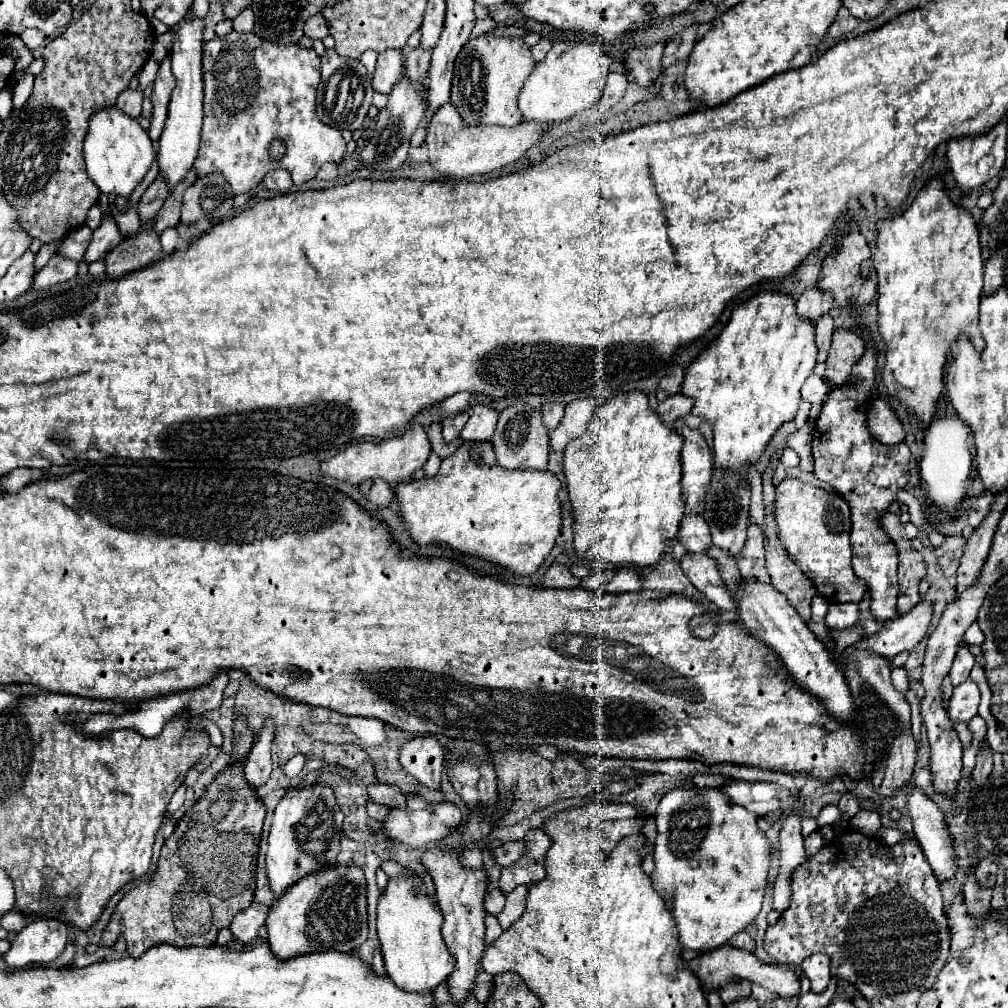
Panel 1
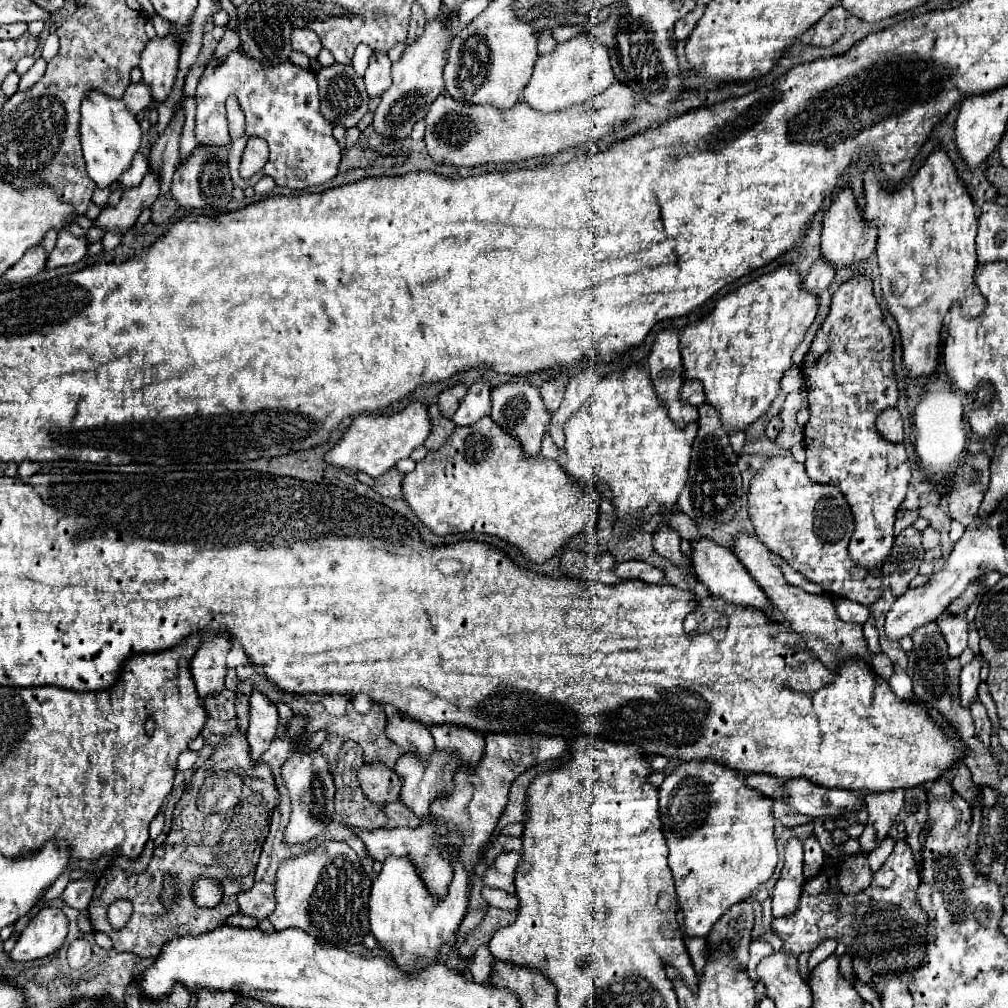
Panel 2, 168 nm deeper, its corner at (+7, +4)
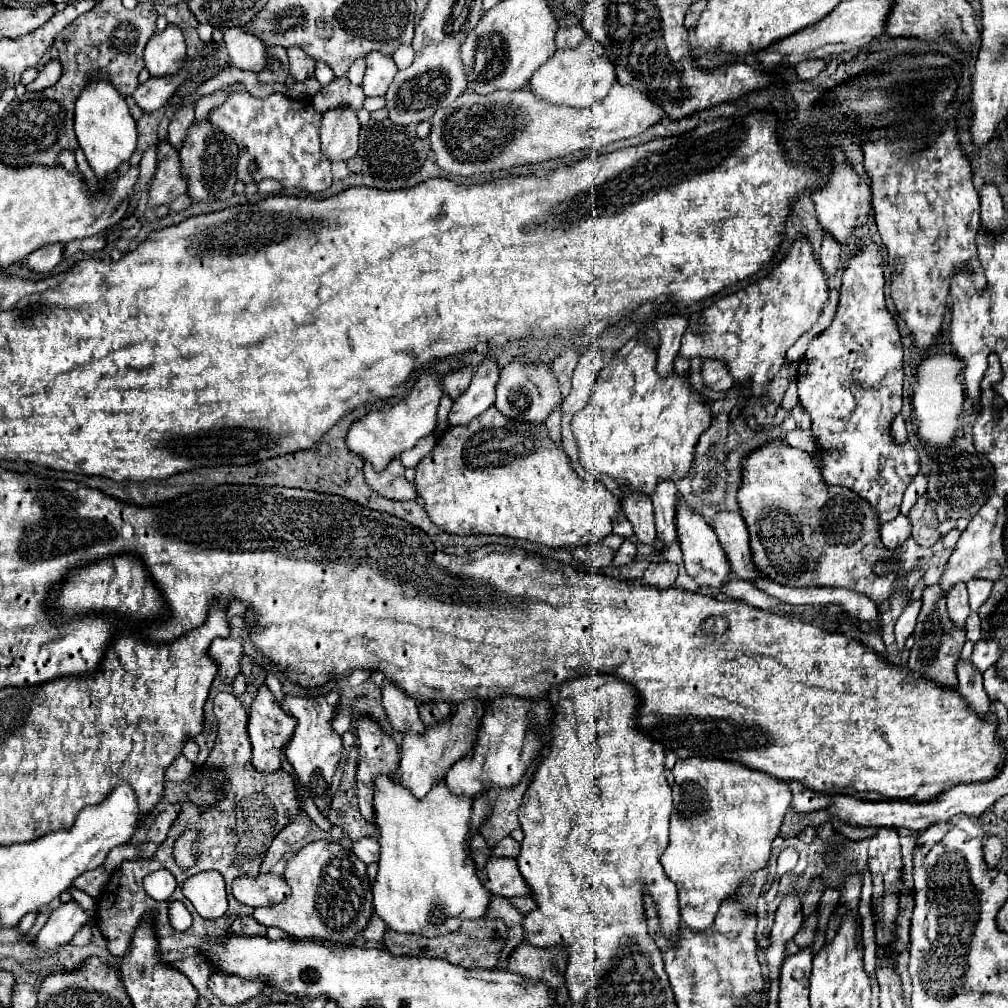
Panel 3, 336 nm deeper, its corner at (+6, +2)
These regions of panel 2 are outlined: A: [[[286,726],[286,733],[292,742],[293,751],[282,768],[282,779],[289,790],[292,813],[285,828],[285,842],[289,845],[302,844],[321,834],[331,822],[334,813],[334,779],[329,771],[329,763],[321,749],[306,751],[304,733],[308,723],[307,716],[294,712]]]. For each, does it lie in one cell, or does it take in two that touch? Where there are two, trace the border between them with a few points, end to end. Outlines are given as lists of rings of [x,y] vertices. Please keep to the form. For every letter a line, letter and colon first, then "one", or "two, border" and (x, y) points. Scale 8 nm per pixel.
A: one

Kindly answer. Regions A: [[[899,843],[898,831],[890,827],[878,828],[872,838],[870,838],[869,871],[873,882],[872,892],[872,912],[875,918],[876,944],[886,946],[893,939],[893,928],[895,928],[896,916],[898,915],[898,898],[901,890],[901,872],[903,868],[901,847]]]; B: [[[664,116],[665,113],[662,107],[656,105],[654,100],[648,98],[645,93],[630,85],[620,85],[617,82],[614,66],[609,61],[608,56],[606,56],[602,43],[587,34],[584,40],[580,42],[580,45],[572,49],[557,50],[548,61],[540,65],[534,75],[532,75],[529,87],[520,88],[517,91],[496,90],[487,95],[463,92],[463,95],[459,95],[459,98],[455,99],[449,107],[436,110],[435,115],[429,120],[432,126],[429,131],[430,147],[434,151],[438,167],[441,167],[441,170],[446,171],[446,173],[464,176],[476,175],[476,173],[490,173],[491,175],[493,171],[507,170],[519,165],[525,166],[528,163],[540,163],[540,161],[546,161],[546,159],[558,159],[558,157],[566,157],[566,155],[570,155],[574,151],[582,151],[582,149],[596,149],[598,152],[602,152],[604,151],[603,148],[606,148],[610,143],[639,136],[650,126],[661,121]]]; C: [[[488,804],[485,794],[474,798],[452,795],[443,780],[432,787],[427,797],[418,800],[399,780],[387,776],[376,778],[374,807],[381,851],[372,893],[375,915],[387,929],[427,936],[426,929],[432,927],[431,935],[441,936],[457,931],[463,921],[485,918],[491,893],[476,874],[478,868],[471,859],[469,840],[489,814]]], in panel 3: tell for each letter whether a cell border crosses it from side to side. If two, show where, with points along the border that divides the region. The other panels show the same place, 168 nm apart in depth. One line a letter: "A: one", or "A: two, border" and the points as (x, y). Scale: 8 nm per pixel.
A: one
B: two, border (617, 82), (598, 102), (587, 107), (544, 102), (528, 88)
C: one

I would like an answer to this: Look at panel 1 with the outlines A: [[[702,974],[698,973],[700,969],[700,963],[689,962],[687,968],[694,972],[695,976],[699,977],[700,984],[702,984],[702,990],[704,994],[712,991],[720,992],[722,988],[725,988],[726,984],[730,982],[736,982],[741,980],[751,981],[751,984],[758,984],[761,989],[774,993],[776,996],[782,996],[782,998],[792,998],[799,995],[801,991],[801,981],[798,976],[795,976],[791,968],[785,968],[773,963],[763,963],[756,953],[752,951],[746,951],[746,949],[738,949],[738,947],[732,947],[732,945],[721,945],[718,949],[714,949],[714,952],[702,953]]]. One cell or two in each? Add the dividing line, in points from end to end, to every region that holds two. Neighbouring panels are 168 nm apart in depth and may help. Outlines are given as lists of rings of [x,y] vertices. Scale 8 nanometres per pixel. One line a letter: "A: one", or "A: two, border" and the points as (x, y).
A: one

